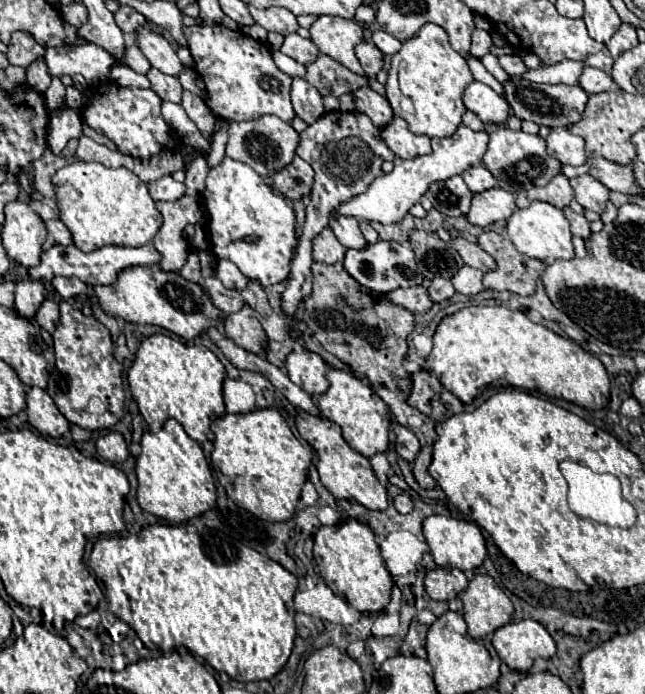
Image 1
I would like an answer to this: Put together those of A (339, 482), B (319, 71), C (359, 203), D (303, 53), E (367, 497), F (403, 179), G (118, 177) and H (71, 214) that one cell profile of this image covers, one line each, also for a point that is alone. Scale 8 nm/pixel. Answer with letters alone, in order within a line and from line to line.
A E
B
C F
D
G H

